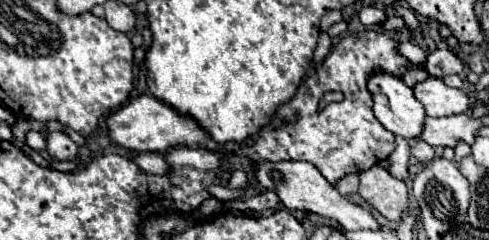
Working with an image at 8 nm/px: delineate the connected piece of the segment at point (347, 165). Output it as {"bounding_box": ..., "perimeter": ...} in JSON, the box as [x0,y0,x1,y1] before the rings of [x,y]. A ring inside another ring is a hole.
{"bounding_box":[222,31,410,185],"perimeter":[[[364,31],[348,35],[334,45],[322,67],[298,87],[294,99],[276,111],[272,123],[262,129],[252,147],[228,143],[222,151],[244,153],[252,161],[308,161],[328,179],[328,183],[336,185],[344,175],[366,171],[394,151],[394,133],[384,129],[372,113],[372,97],[366,89],[366,79],[374,69],[400,77],[408,65],[410,61],[396,53],[396,41],[384,33]],[[328,91],[342,91],[344,101],[328,103],[318,113],[318,103]]]}

